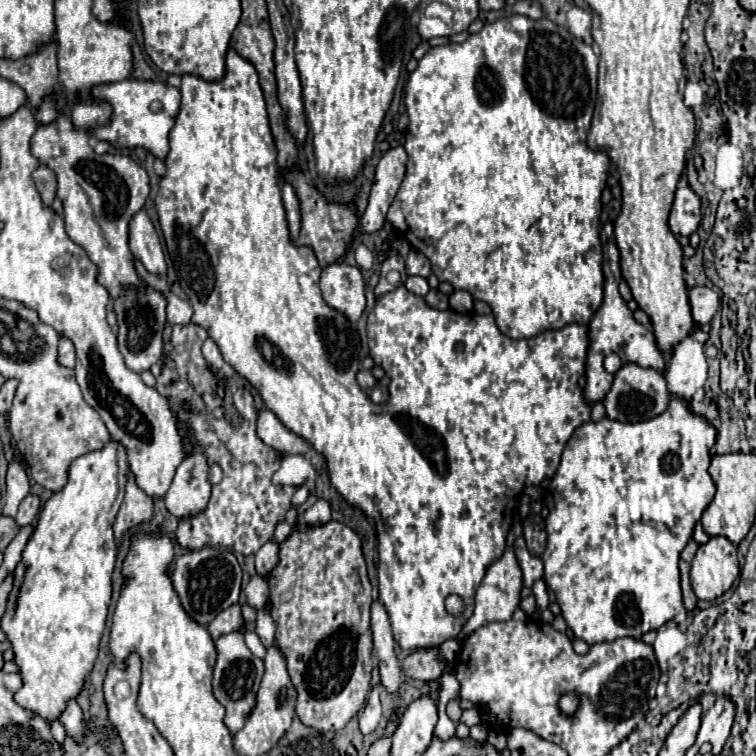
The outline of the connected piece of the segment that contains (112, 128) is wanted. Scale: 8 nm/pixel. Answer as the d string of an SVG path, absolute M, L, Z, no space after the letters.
M122 80L112 84L102 84L92 90L92 96L106 100L112 104L114 112L106 126L94 128L90 134L98 140L112 142L120 148L136 148L142 146L152 152L156 158L164 160L168 154L168 132L176 120L176 112L180 108L180 92L178 88L166 86L162 82L142 82L142 80Z

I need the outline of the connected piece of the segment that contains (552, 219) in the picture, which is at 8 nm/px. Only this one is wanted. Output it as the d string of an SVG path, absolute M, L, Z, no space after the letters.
M512 14L500 18L476 34L470 34L462 44L444 44L430 48L418 62L418 68L410 74L406 84L406 112L410 118L406 130L406 176L388 210L388 222L398 236L406 238L412 248L424 252L432 264L432 272L440 282L450 282L454 290L466 290L474 300L484 300L496 318L502 334L520 340L532 338L544 330L564 328L566 324L588 324L602 304L602 244L600 244L601 195L608 176L608 156L594 152L586 146L586 134L596 104L596 74L598 56L582 40L574 38L566 28L554 24L548 18L532 20L528 16Z

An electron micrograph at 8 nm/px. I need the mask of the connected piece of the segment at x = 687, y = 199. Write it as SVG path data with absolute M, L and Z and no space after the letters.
M680 186L672 202L670 230L680 236L690 236L692 232L696 232L700 220L700 198L694 194L690 186Z

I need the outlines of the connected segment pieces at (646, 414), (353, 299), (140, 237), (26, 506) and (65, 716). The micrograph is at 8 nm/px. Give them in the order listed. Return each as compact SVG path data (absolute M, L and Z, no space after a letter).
M624 364L614 374L614 384L604 398L606 416L618 422L644 422L654 416L660 416L670 402L664 376L654 368L642 368L638 364Z
M344 262L328 264L320 276L320 290L328 306L342 312L348 320L356 322L362 316L366 296L360 268Z
M144 208L132 216L128 234L130 234L128 246L132 254L138 256L138 260L142 260L146 270L156 272L156 274L166 274L166 262L164 262L160 240Z
M28 494L20 502L20 510L18 510L18 516L16 516L16 524L18 526L26 526L26 524L36 522L38 510L40 510L40 498L36 494Z
M76 700L68 702L66 710L60 716L60 722L66 728L66 734L72 736L74 742L82 744L82 740L84 740L84 716L82 716L82 710L76 704Z

